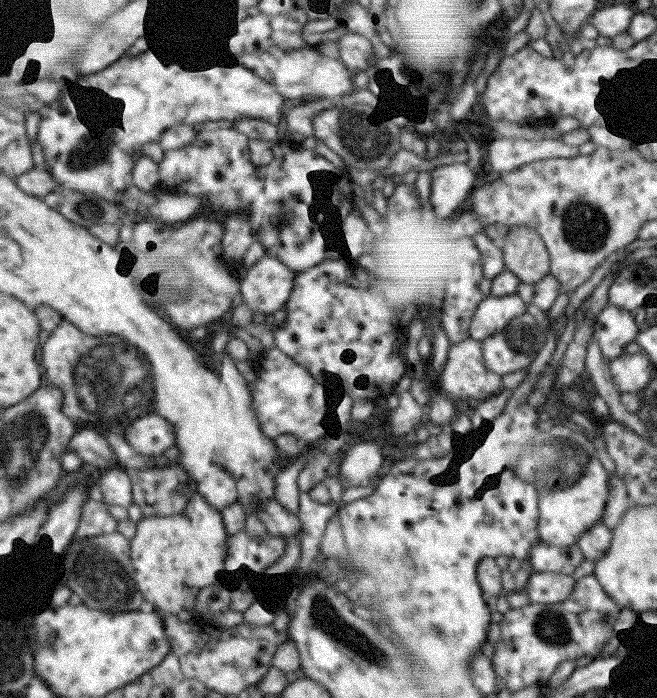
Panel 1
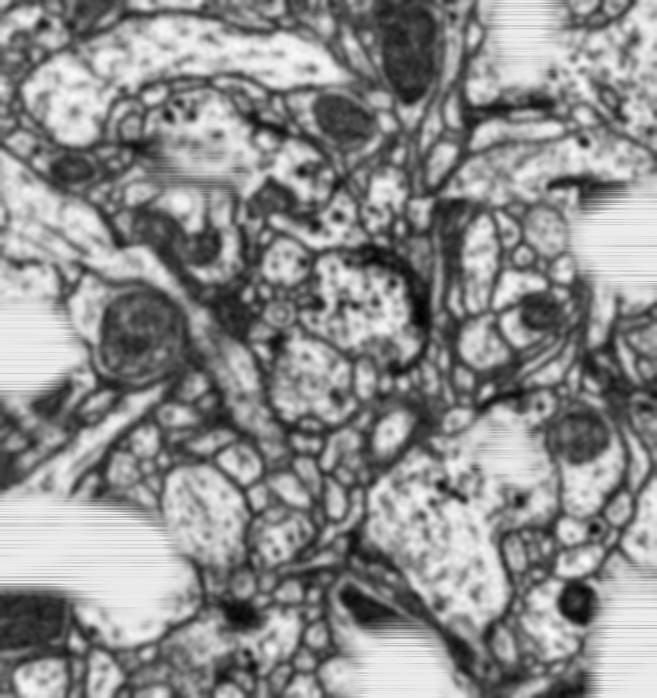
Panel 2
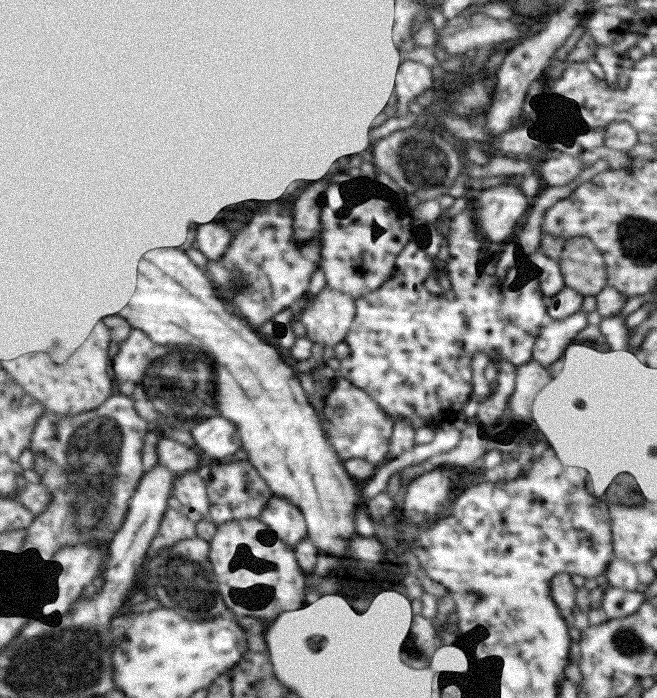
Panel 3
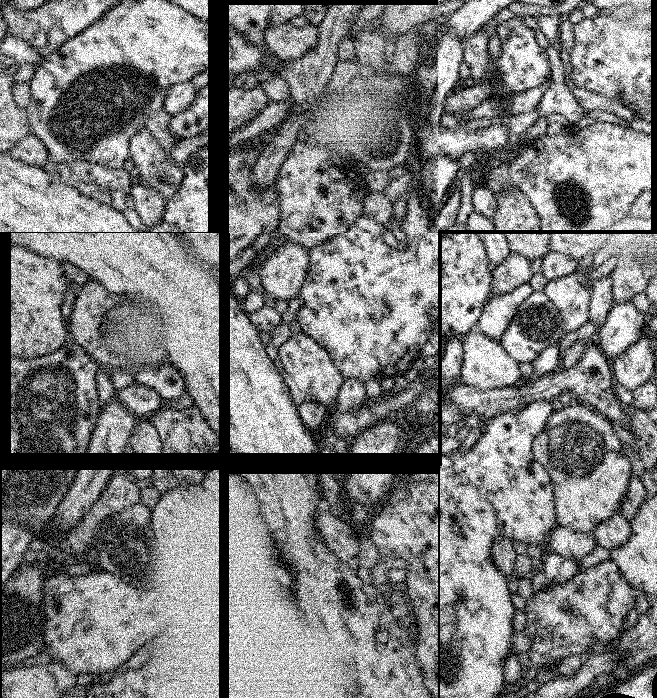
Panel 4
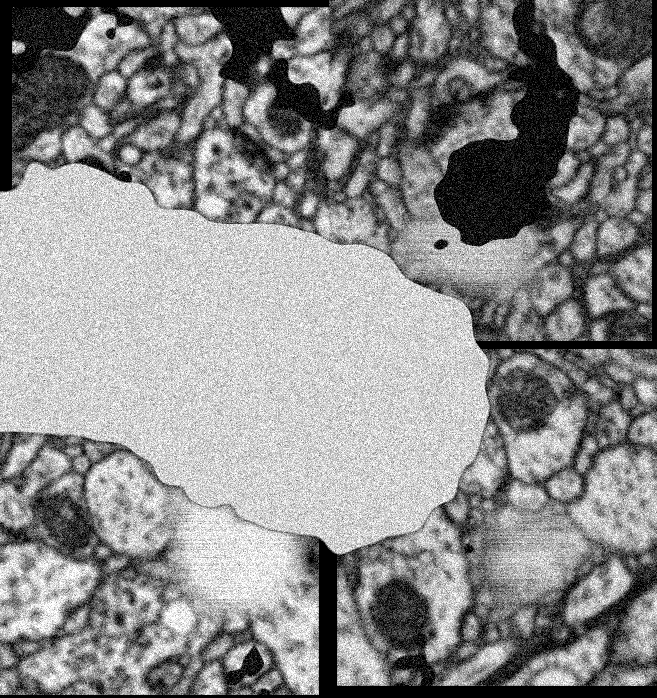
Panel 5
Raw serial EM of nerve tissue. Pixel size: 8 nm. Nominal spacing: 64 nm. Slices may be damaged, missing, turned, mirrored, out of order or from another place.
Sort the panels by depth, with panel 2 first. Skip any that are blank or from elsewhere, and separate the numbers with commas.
2, 1, 3, 4, 5

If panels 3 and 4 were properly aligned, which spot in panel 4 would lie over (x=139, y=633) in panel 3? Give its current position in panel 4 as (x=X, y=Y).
(x=77, y=595)

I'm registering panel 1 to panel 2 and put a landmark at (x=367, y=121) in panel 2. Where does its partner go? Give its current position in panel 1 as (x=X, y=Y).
(x=385, y=136)

